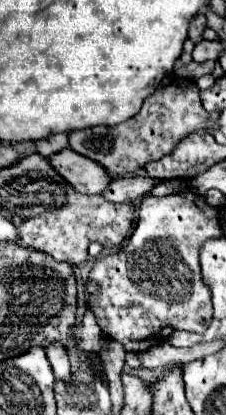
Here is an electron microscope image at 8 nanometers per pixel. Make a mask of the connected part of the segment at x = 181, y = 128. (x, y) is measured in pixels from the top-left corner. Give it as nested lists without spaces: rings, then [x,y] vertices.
[[[165,78],[161,86],[143,102],[137,116],[121,122],[119,126],[93,126],[73,130],[69,134],[69,148],[85,158],[95,160],[111,176],[127,176],[141,170],[147,162],[167,156],[183,136],[207,128],[207,110],[201,106],[199,88],[193,80]]]

